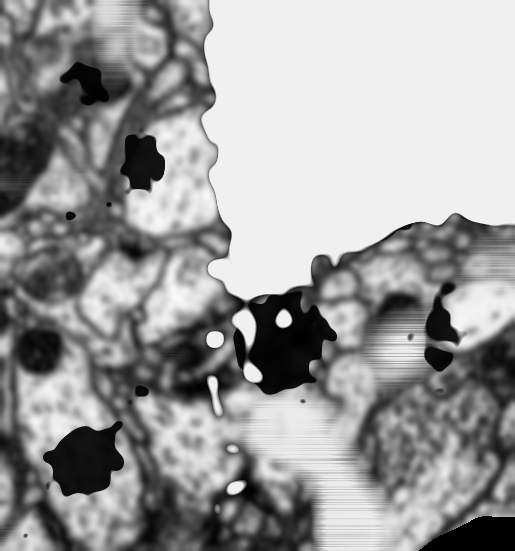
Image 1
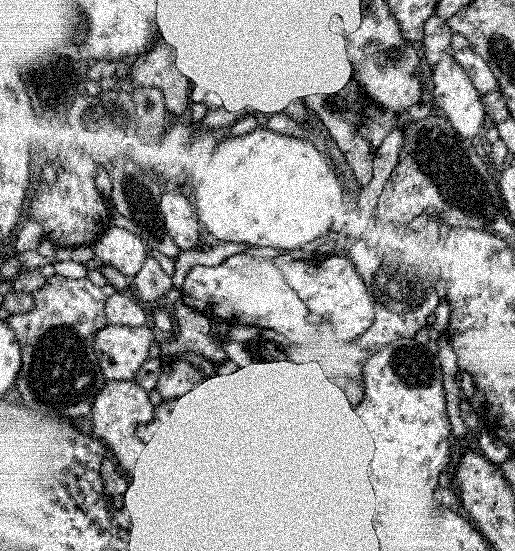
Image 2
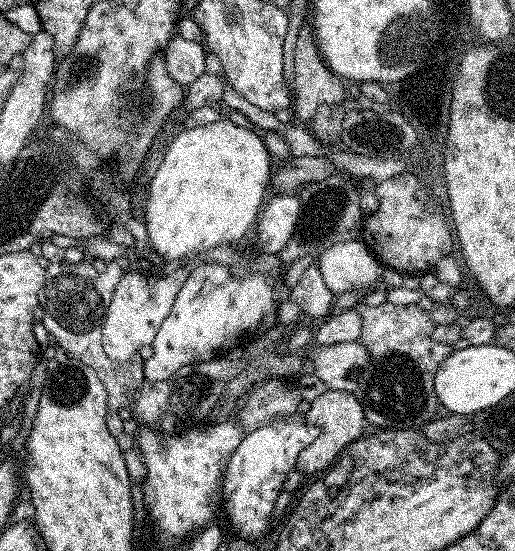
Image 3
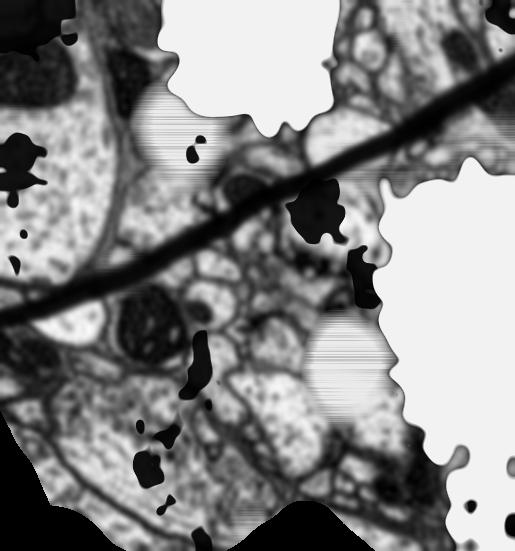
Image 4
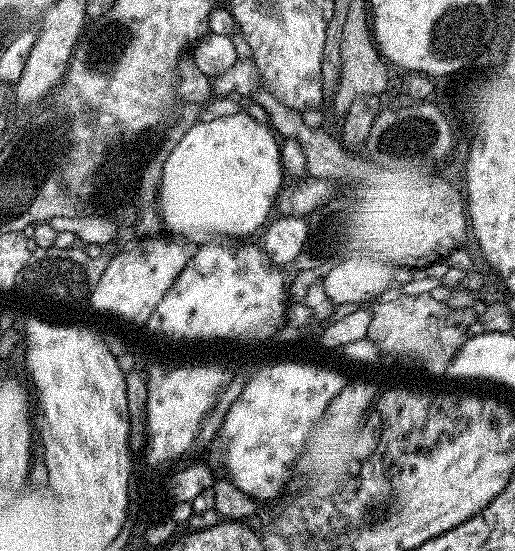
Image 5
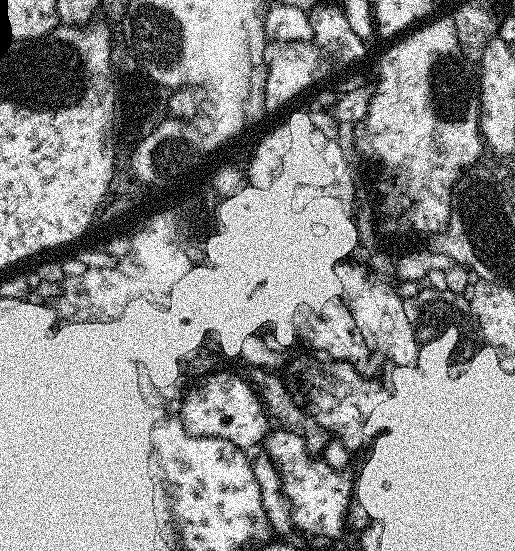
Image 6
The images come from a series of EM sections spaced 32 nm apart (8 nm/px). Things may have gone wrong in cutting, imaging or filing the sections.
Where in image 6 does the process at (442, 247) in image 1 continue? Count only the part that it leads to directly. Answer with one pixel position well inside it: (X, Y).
(51, 272)

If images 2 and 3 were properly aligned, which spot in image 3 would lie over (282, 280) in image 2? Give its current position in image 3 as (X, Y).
(176, 305)

